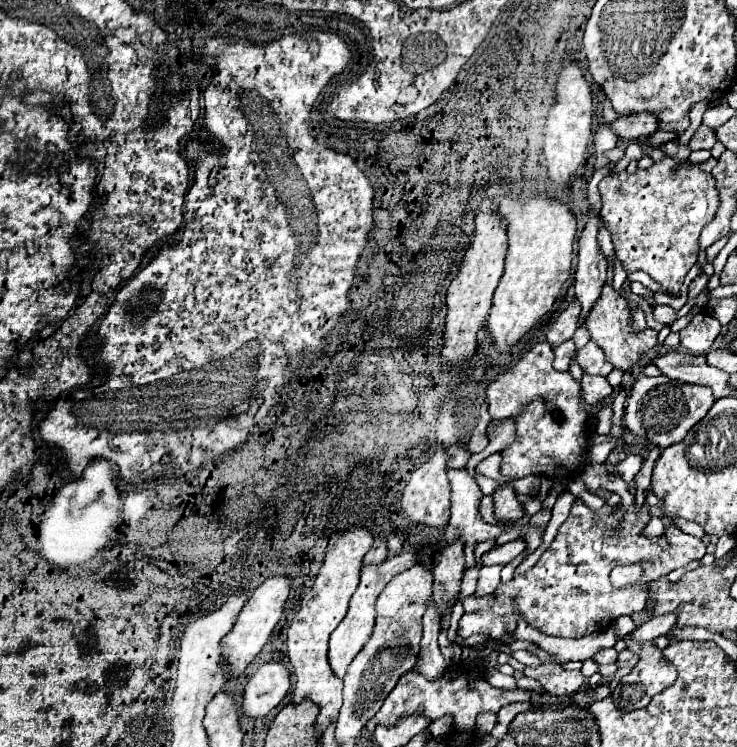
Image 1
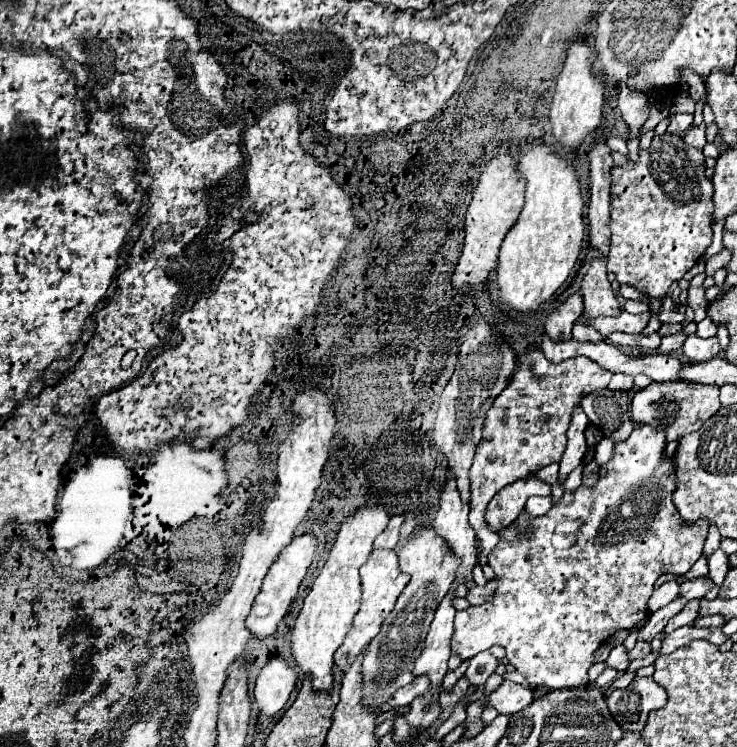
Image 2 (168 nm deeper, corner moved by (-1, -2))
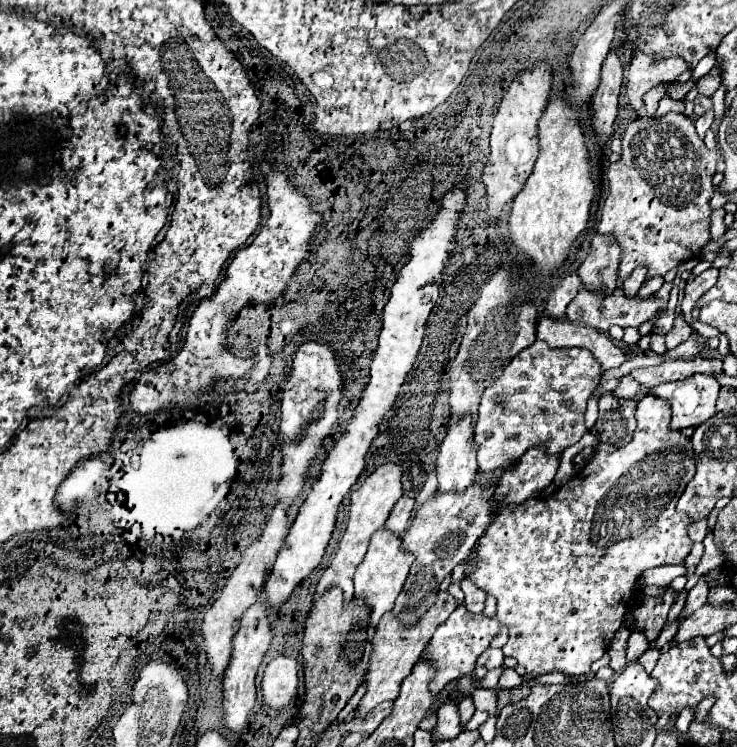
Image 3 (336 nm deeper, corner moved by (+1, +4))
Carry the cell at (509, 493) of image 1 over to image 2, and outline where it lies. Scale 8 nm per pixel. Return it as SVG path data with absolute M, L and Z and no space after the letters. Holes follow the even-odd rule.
M529 474L523 480L517 480L509 486L505 486L501 492L493 496L485 510L485 522L493 532L499 532L501 528L509 526L519 512L525 508L525 502L531 496L548 496L551 494L551 485L535 480L533 474Z

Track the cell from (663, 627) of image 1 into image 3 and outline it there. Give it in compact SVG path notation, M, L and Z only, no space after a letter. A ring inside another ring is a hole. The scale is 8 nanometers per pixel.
M699 580L699 582L691 588L691 592L687 594L687 602L685 602L683 612L685 612L685 614L691 614L691 612L695 612L697 608L701 608L701 606L707 602L707 594L709 594L709 584L707 584L707 580Z

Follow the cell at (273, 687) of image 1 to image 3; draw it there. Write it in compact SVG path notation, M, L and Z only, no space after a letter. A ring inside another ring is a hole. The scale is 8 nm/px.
M277 656L271 660L263 674L263 700L271 708L285 708L297 696L297 660Z

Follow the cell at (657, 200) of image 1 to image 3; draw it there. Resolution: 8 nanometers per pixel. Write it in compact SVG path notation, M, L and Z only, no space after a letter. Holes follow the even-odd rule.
M667 112L663 116L641 116L633 122L629 122L625 134L623 134L623 152L621 152L621 160L611 164L609 170L607 170L607 180L609 180L609 196L605 198L605 204L603 204L603 210L601 210L601 222L599 222L599 228L597 232L599 234L615 234L617 238L617 244L621 246L621 264L619 264L619 278L625 280L627 276L631 276L631 272L637 268L637 266L647 266L649 268L649 278L653 276L665 276L671 268L679 266L681 262L685 260L691 260L695 256L699 256L701 248L711 240L711 234L709 234L709 228L711 228L711 206L709 206L709 200L713 196L713 176L717 172L717 162L721 158L721 152L719 150L707 150L703 140L699 138L699 134L695 132L695 124L691 118L683 116L683 114L675 114L675 112Z

